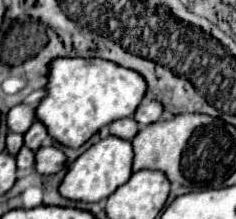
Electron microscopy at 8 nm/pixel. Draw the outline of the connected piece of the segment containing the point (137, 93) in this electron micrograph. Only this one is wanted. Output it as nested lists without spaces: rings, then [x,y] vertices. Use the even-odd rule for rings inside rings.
[[[55,58],[47,66],[45,90],[47,96],[35,110],[37,120],[45,124],[53,140],[69,148],[79,148],[101,126],[133,116],[145,94],[145,80],[137,72],[101,58]]]

